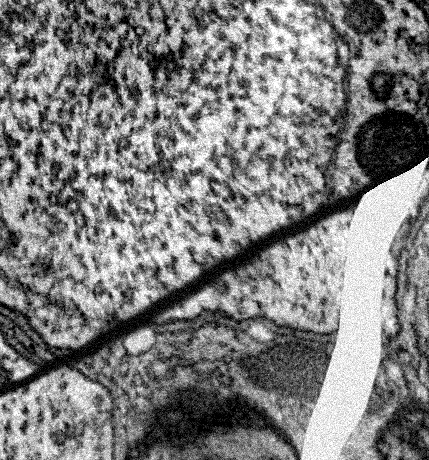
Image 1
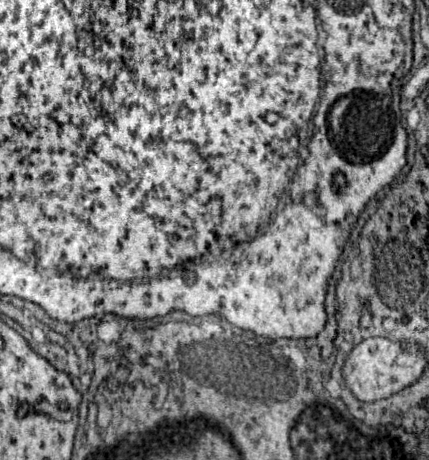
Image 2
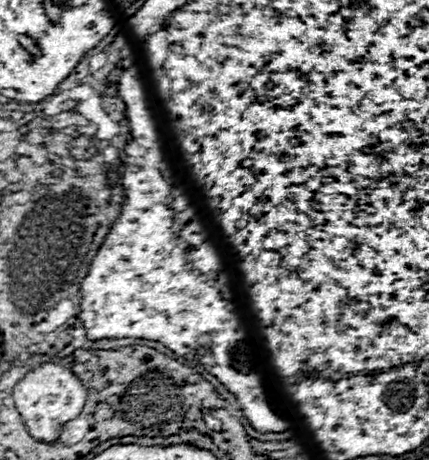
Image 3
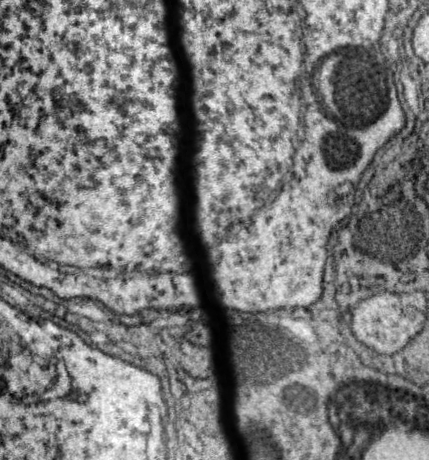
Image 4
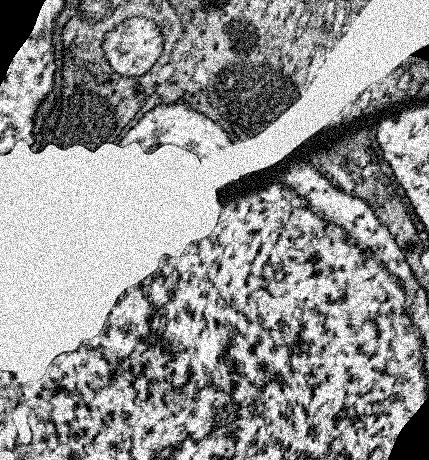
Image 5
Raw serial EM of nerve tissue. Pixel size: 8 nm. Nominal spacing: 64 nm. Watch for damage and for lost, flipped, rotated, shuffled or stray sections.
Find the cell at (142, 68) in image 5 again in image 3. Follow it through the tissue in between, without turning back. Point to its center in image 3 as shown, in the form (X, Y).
(48, 400)

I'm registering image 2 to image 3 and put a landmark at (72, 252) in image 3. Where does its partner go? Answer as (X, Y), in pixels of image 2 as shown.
(232, 347)

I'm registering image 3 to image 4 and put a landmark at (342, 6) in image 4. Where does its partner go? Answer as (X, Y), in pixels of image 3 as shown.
(335, 417)

